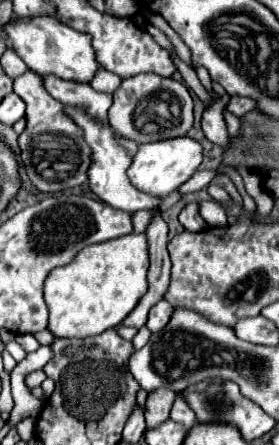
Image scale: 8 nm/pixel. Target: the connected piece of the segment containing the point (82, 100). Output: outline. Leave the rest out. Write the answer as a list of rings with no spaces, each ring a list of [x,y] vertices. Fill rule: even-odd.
[[[52,75],[44,77],[44,85],[54,99],[64,101],[64,105],[72,105],[74,109],[82,107],[90,117],[96,117],[98,121],[104,121],[104,125],[108,125],[106,111],[112,105],[112,95],[98,93],[90,85],[64,81]]]

